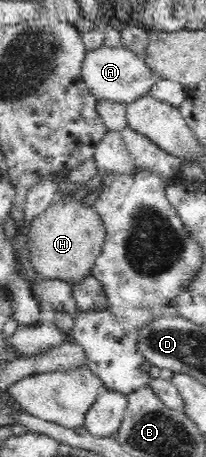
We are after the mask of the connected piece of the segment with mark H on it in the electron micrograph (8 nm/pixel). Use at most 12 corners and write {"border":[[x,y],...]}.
{"border":[[58,193],[33,219],[31,264],[74,285],[106,228],[94,205]]}

